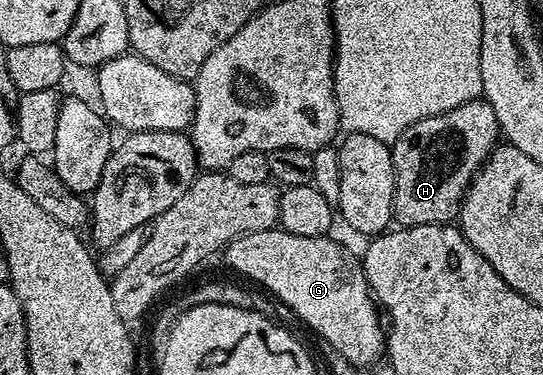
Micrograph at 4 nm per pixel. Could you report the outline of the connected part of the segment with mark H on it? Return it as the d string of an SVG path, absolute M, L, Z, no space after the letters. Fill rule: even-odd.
M470 100L445 114L413 122L390 145L395 171L394 219L412 228L426 224L451 224L458 217L463 196L479 168L500 143L497 114L486 100Z

